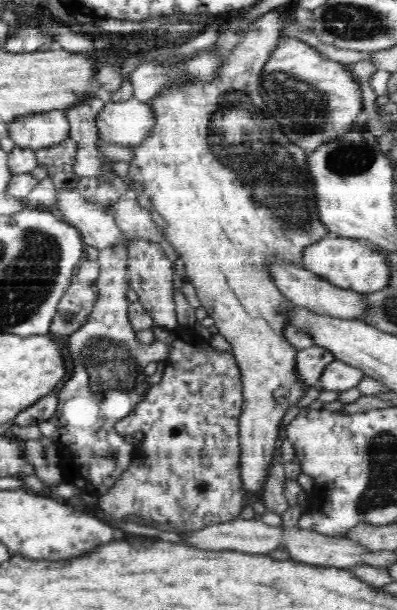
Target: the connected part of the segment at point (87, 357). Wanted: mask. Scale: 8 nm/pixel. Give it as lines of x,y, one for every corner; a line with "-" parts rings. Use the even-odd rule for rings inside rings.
116,248
115,251
100,252
97,260
98,298
87,322
77,331
72,333
68,341
68,356
72,362
72,372
66,374
66,382
58,388
59,403
56,412
49,420
59,428
58,456
60,462
57,466
62,472
62,481
73,484
82,492
90,493
98,498
104,496
126,472
135,461
136,450
130,445
124,435
121,435
115,426
120,419
126,418
134,409
147,398
151,390
150,376
146,374
146,366
152,361
165,361
172,352
173,346
169,340
154,338
150,344
142,344
136,338
136,329
129,318
128,299
129,284
126,281
127,248

